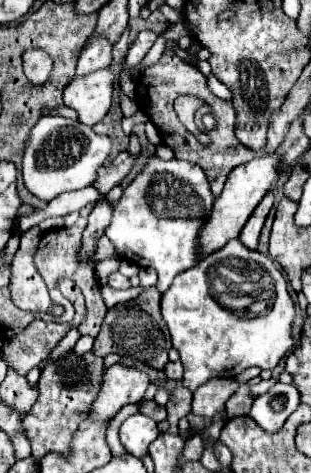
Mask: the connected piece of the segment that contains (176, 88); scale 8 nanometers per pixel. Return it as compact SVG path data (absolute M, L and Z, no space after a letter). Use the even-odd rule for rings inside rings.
M166 42L166 50L160 58L158 64L154 64L152 68L148 68L142 78L138 80L138 106L148 114L148 118L158 126L160 130L160 136L162 136L162 142L166 146L170 146L176 154L176 158L180 160L188 160L188 162L194 162L198 164L208 182L210 182L210 190L214 196L218 196L224 188L224 182L226 182L226 176L240 164L246 164L250 162L256 152L250 152L248 148L244 148L244 144L240 144L234 136L234 124L236 124L236 116L234 116L234 106L232 102L228 100L222 100L222 98L216 98L210 90L208 90L208 84L206 84L206 78L202 76L202 72L180 60L174 52L172 52L172 46L174 42ZM180 94L190 94L190 96L196 96L200 100L206 102L208 110L216 114L218 118L218 142L210 142L210 144L200 144L178 120L176 112L174 112L174 100L180 96Z

